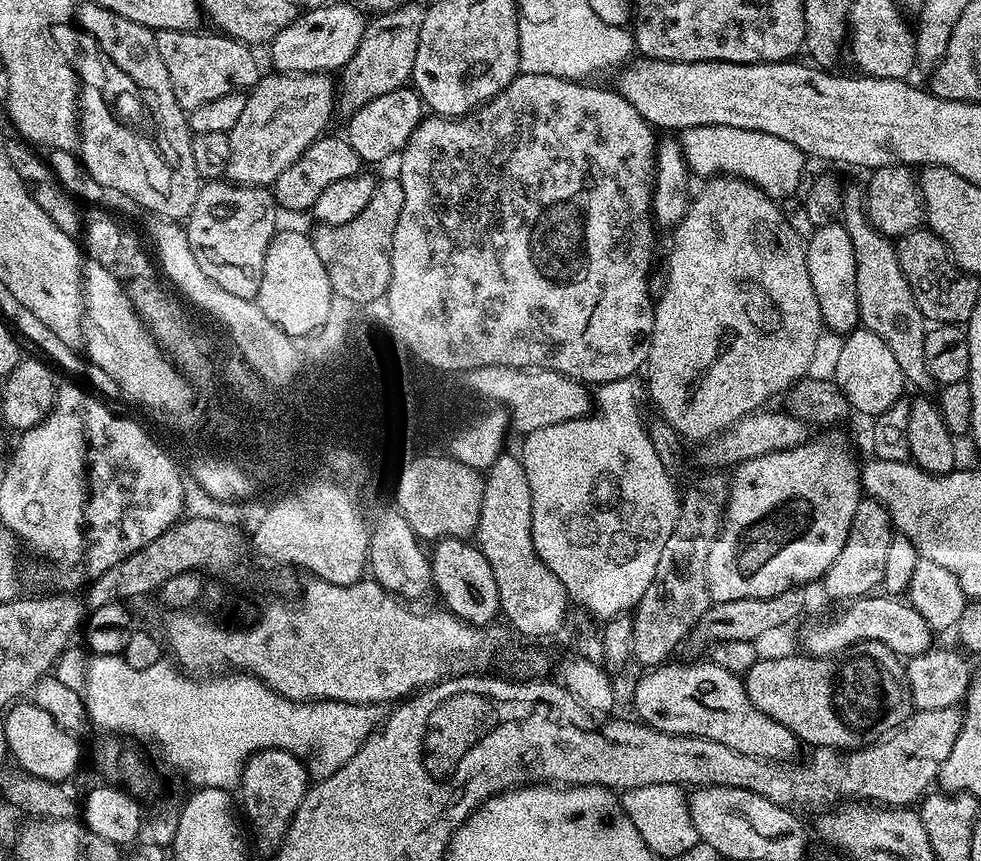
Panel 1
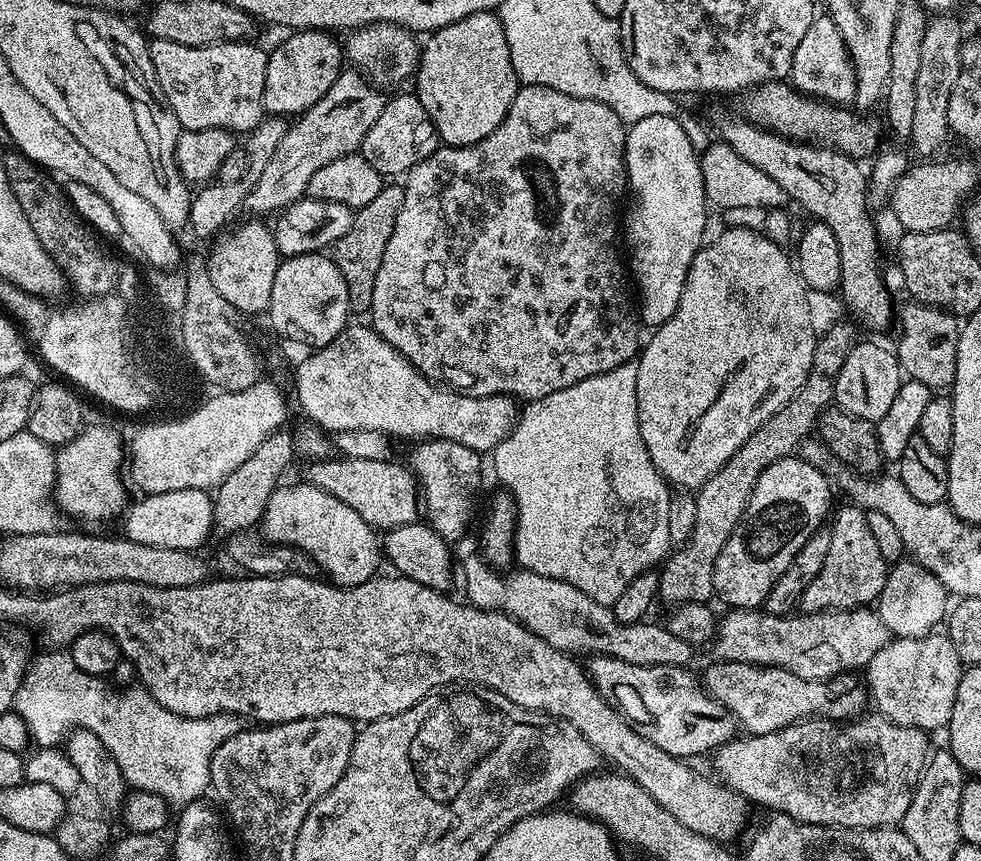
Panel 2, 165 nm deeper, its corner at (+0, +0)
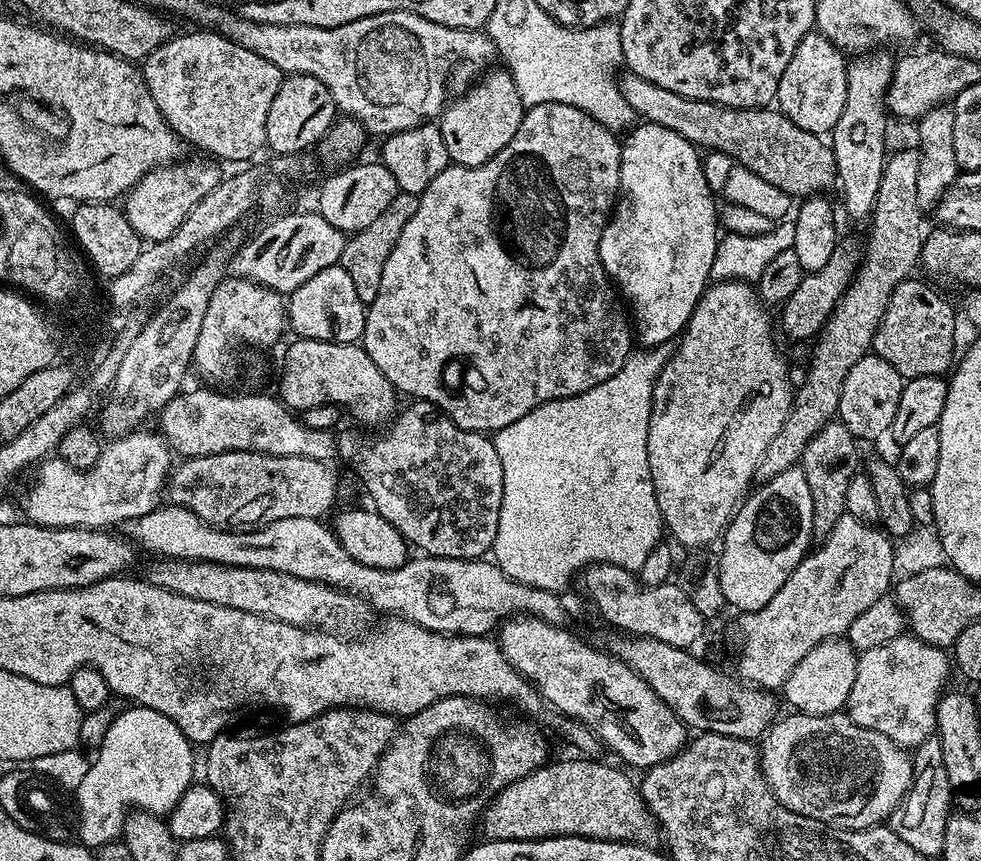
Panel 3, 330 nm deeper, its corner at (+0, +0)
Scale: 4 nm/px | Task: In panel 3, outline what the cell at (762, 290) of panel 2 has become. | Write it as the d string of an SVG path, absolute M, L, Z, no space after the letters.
M739 278L713 283L704 289L704 295L697 302L694 314L688 319L688 325L684 327L675 345L677 346L676 353L669 360L667 357L666 363L661 367L660 374L656 378L656 385L652 391L650 426L646 438L646 450L650 458L650 478L654 482L654 498L658 498L658 510L661 518L664 519L664 527L669 533L672 531L673 538L671 539L677 545L680 543L684 548L704 548L707 544L714 543L715 540L717 543L723 537L724 530L732 520L736 509L740 507L746 493L753 487L754 470L762 454L766 454L766 446L774 442L774 434L782 430L788 413L794 407L794 388L793 385L788 385L788 364L780 357L779 350L772 344L772 320L768 317L767 310L769 311L764 300L751 283Z

